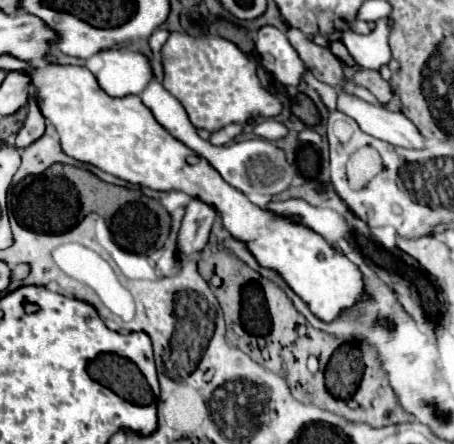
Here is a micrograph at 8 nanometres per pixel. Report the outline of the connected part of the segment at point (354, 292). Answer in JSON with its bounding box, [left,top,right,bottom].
[26,64,366,322]

